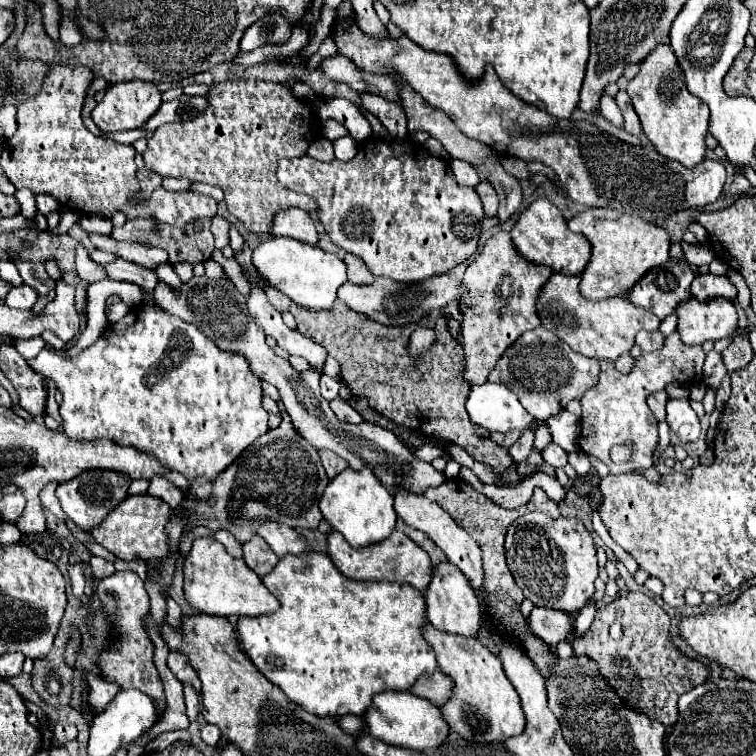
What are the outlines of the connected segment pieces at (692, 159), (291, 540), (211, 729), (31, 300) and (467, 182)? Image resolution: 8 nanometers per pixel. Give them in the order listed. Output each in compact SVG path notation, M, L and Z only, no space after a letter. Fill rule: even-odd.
M657 45L657 49L649 53L649 57L641 63L639 75L629 81L627 93L641 119L645 137L659 155L679 161L687 169L693 169L705 159L707 153L705 135L709 133L709 107L703 105L699 97L689 93L685 77L669 45Z
M265 521L265 525L257 529L257 535L265 539L265 543L275 551L277 557L283 557L287 553L299 555L307 549L307 543L301 539L301 535L295 529L275 521Z
M205 725L205 727L201 727L201 739L207 743L207 745L217 745L219 743L219 739L221 739L221 733L219 733L219 727L215 727L215 725Z
M29 285L13 287L5 297L5 305L13 307L13 309L31 309L35 305L35 301L37 301L37 293Z
M453 159L453 161L451 161L451 171L453 171L453 175L457 177L457 183L459 183L459 185L475 187L475 185L479 183L479 175L477 175L475 167L471 167L471 165L465 163L465 161Z

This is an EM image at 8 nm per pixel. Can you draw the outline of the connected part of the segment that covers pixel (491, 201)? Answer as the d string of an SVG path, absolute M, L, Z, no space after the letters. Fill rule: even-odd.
M481 181L481 183L475 187L475 191L477 191L477 195L481 197L481 203L483 203L485 215L487 215L487 217L497 215L499 201L497 201L497 191L491 187L491 183L489 183L489 181Z

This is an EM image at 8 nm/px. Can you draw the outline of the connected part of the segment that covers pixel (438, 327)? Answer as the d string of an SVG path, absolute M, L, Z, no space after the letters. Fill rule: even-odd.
M269 287L265 295L275 309L289 309L289 313L293 313L297 321L297 329L315 343L323 345L327 353L337 359L337 363L341 365L341 381L349 387L353 395L367 395L369 405L377 413L391 419L395 425L403 425L411 431L415 431L411 427L413 423L419 433L423 433L425 427L425 437L435 435L449 443L461 445L471 457L489 465L495 475L505 475L509 467L515 465L513 457L505 447L499 447L491 439L483 439L473 433L471 421L465 411L465 401L471 385L463 379L461 371L463 351L461 347L457 347L451 333L447 331L447 321L439 309L431 311L425 321L417 323L433 327L437 339L431 345L431 351L415 363L407 355L409 335L401 333L399 327L383 327L377 321L371 321L369 317L351 311L341 301L335 301L333 309L327 311L309 311L293 303L283 293L277 293L277 289L273 287Z

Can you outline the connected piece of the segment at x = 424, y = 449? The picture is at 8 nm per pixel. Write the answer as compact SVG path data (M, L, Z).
M425 443L425 445L415 447L415 449L411 449L411 451L415 451L415 455L417 455L419 459L423 459L423 461L433 461L435 457L443 457L443 455L445 455L445 449L443 449L443 447L435 447L435 445L431 445L431 443Z

